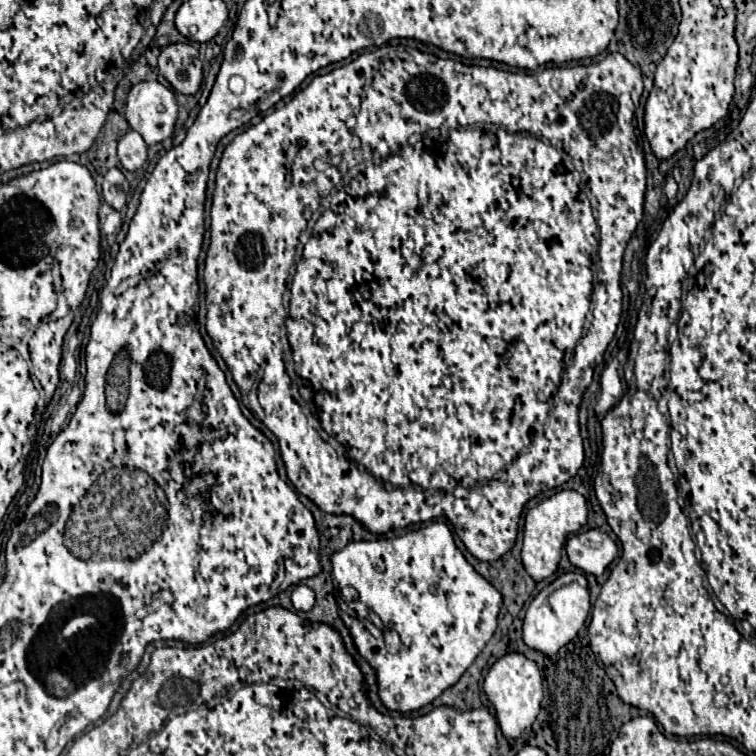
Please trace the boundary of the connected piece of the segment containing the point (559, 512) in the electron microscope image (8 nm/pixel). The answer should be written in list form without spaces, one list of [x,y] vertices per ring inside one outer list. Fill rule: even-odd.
[[[561,490],[555,496],[543,500],[535,508],[531,508],[525,516],[525,530],[523,530],[523,548],[521,548],[521,560],[527,570],[527,574],[541,582],[555,574],[561,558],[563,544],[569,534],[579,532],[587,524],[587,502],[585,498],[575,490]]]

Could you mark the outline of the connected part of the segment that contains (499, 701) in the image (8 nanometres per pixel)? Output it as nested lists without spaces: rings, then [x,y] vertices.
[[[505,654],[491,666],[489,674],[485,676],[483,690],[487,694],[487,700],[495,708],[503,736],[519,738],[521,732],[527,730],[539,714],[539,702],[543,698],[543,678],[533,660],[527,660],[523,654]]]

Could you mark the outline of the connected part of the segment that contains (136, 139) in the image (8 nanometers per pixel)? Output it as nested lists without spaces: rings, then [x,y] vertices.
[[[129,130],[121,140],[119,140],[119,160],[121,166],[125,170],[139,170],[143,166],[143,162],[147,160],[147,144],[141,138],[141,134],[137,134],[135,130]]]

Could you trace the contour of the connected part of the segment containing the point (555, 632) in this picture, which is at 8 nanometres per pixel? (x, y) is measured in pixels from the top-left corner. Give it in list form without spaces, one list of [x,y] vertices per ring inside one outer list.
[[[579,572],[561,574],[547,588],[543,588],[529,604],[527,614],[523,618],[523,642],[541,654],[559,652],[565,644],[569,644],[577,636],[577,632],[587,620],[589,608],[591,608],[589,588],[587,588],[585,574]]]

